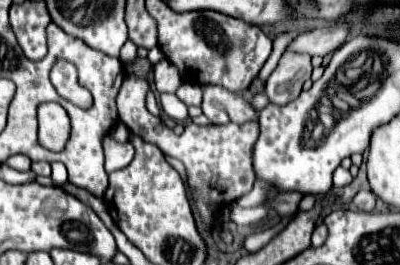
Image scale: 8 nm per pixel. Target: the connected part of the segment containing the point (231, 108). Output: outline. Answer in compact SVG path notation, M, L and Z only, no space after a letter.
M219 85L203 87L203 113L211 123L245 123L257 119L257 111L245 97L239 97Z

